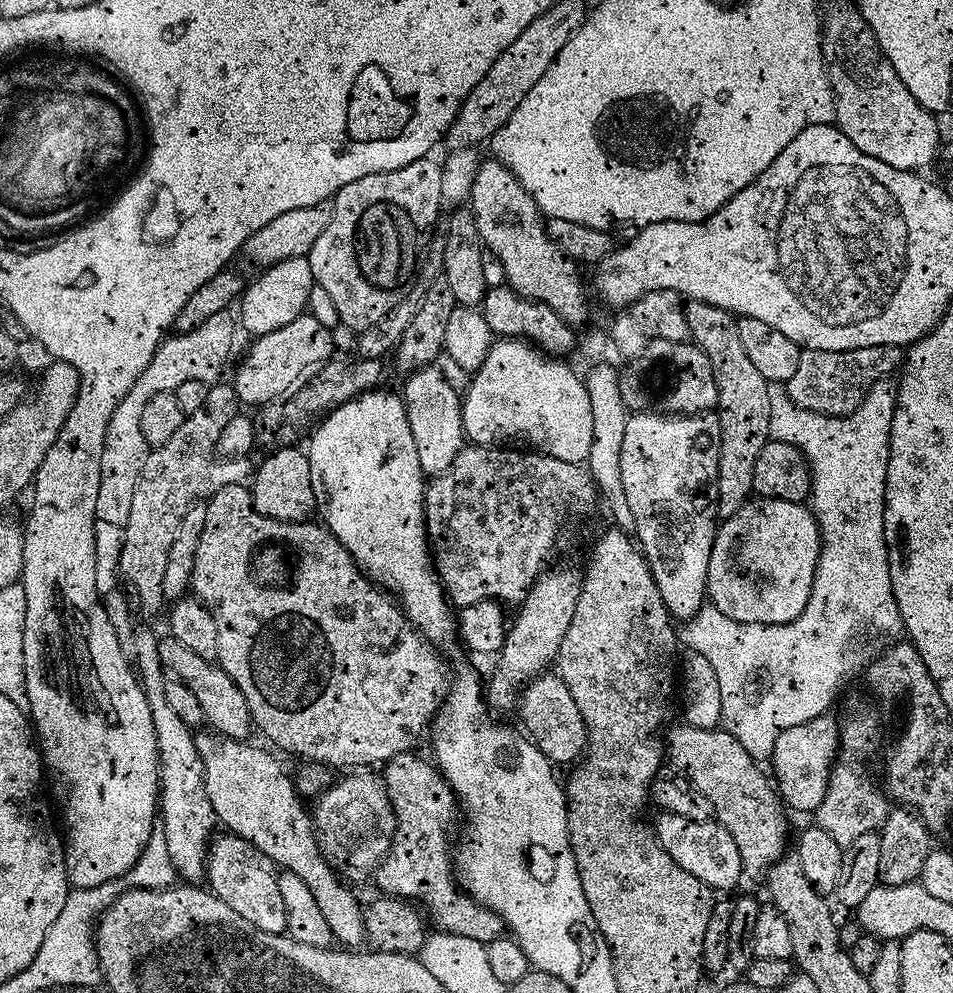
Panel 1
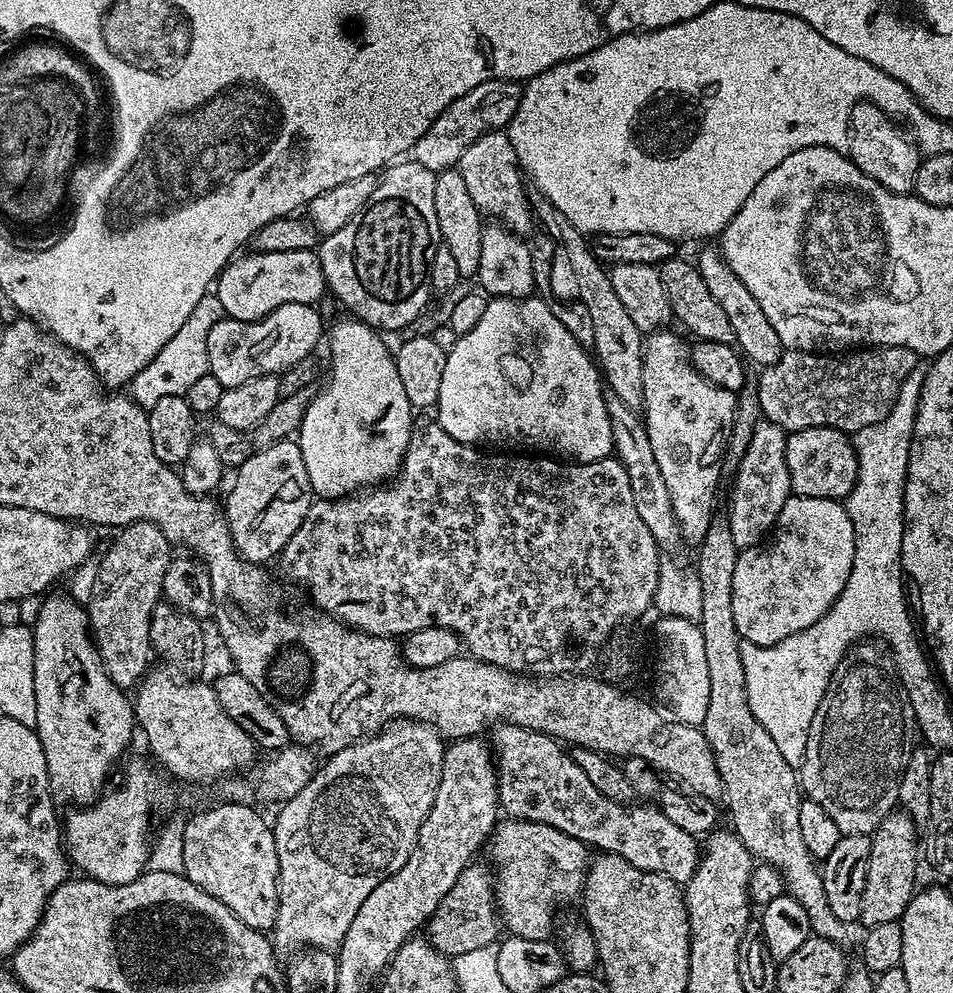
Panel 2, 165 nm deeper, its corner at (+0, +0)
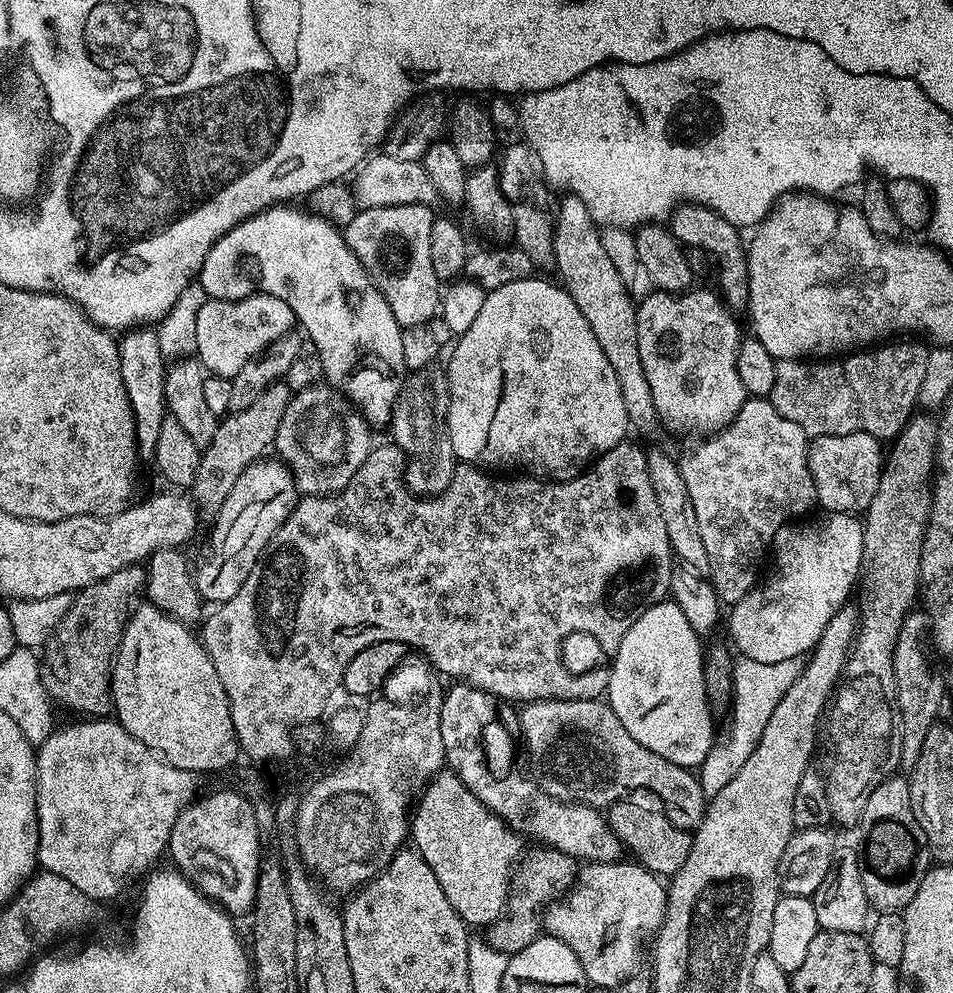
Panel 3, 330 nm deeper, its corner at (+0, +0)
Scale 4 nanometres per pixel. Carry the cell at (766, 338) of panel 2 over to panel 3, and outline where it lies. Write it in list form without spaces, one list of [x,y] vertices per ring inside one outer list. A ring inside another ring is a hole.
[[[681,202],[672,209],[671,220],[670,231],[675,240],[680,241],[681,245],[684,246],[704,247],[718,262],[714,277],[716,276],[717,282],[720,283],[718,292],[724,303],[733,310],[739,310],[743,304],[745,307],[749,303],[750,297],[748,295],[748,258],[745,241],[743,239],[740,241],[741,229],[726,222],[726,218],[722,218],[722,214],[718,214],[701,204],[687,202]]]

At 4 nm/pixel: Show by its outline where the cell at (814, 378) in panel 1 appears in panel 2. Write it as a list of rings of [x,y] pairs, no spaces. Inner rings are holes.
[[[868,346],[863,350],[849,351],[847,354],[817,354],[815,351],[798,352],[795,350],[785,350],[778,358],[778,362],[767,365],[767,367],[761,371],[764,373],[761,374],[760,381],[755,381],[754,387],[756,397],[760,403],[763,419],[769,424],[777,424],[787,433],[806,430],[810,426],[826,426],[827,428],[837,428],[839,432],[855,434],[858,430],[862,430],[866,426],[874,426],[874,422],[882,422],[882,418],[886,418],[886,414],[890,414],[890,410],[896,401],[898,390],[902,386],[902,382],[906,382],[906,374],[910,374],[910,370],[914,370],[917,366],[918,357],[916,353],[902,346],[890,346],[889,348]]]

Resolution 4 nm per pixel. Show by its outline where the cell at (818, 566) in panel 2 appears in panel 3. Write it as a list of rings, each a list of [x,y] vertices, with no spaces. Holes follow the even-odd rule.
[[[829,512],[820,514],[817,520],[812,519],[789,522],[778,530],[778,534],[772,539],[770,563],[762,579],[737,604],[731,605],[732,617],[728,620],[728,628],[736,643],[735,651],[740,651],[739,655],[745,660],[773,664],[811,653],[818,638],[822,638],[822,630],[826,630],[826,622],[830,622],[830,618],[834,618],[834,614],[838,614],[838,610],[849,603],[851,596],[848,595],[851,594],[856,579],[859,576],[861,579],[860,563],[864,545],[861,517],[851,512]]]

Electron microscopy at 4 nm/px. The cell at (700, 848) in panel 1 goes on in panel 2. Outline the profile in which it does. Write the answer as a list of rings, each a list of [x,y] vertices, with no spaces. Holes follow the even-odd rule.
[[[507,722],[495,728],[497,730],[492,746],[498,771],[497,801],[507,817],[554,826],[555,829],[562,830],[562,834],[578,838],[589,849],[618,854],[626,858],[630,866],[638,866],[638,870],[660,872],[669,876],[675,884],[687,884],[700,864],[702,848],[697,837],[674,826],[674,822],[670,822],[670,818],[666,818],[666,814],[655,806],[645,806],[640,802],[619,804],[606,798],[606,794],[601,794],[594,787],[594,782],[586,778],[586,770],[582,770],[582,766],[578,766],[578,762],[569,753],[567,756],[562,750],[563,745],[551,736]]]

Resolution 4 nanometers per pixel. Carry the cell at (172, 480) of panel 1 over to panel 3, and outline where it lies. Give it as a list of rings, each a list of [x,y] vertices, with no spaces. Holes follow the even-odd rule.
[[[130,564],[75,593],[72,605],[42,645],[40,681],[53,701],[61,700],[66,707],[92,718],[104,718],[113,711],[112,657],[130,612],[128,599],[144,588],[145,575],[140,564]]]

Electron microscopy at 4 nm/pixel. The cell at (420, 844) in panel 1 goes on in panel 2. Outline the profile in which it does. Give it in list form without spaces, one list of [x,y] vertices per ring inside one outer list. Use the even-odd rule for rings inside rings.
[[[504,818],[493,828],[486,852],[492,855],[493,865],[491,864],[491,867],[494,869],[496,911],[500,913],[503,927],[518,938],[549,939],[553,935],[551,933],[552,923],[556,920],[556,911],[563,904],[570,903],[575,896],[577,899],[583,893],[584,876],[588,872],[590,863],[588,845],[578,838],[562,834],[562,830],[555,829],[554,826],[528,820]]]

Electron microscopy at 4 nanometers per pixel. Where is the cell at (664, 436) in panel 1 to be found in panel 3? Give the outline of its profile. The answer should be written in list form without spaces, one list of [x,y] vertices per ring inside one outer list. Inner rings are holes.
[[[699,286],[682,292],[652,290],[636,310],[638,358],[650,384],[656,414],[663,427],[665,424],[676,432],[687,428],[704,432],[700,434],[719,430],[749,399],[736,369],[736,351],[742,339],[740,324],[732,317],[733,309],[712,292]]]

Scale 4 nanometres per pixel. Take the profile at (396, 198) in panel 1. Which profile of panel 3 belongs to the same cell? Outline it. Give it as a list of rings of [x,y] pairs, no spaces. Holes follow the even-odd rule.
[[[407,204],[406,206],[382,206],[365,208],[343,225],[342,235],[348,248],[368,272],[372,283],[382,294],[394,314],[394,318],[404,328],[415,324],[427,325],[437,315],[442,295],[442,281],[434,274],[430,262],[430,226],[434,219],[433,209],[426,204]]]

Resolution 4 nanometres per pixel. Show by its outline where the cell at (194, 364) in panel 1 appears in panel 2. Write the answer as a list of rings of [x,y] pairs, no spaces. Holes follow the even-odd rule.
[[[214,294],[201,298],[198,306],[190,310],[190,316],[182,322],[181,328],[169,335],[166,346],[162,346],[162,350],[158,350],[158,354],[154,354],[142,370],[138,370],[130,385],[132,399],[147,410],[154,406],[154,402],[167,396],[187,397],[190,386],[194,386],[198,378],[209,375],[206,338],[210,338],[210,330],[214,330],[222,319],[225,319],[222,302],[218,302]]]

